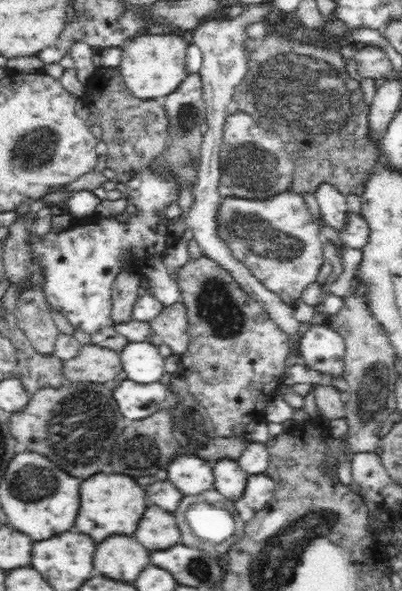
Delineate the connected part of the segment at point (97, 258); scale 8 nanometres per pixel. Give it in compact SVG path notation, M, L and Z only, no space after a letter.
M163 162L161 164L157 164L156 166L153 164L151 166L148 166L147 168L138 171L135 173L135 175L131 176L131 179L125 183L126 186L126 194L133 205L135 205L135 211L123 221L123 219L117 219L117 217L91 217L91 219L85 219L81 225L71 225L71 227L63 227L63 229L59 229L59 231L53 231L53 229L49 229L47 233L36 233L34 231L34 223L31 223L31 230L26 231L26 238L24 239L24 242L26 243L26 247L28 247L28 253L30 254L30 258L32 259L32 262L35 263L35 270L38 270L41 275L41 279L43 281L43 287L42 290L44 291L46 301L51 306L51 309L54 312L59 312L71 325L74 327L74 329L79 329L79 331L83 331L83 333L89 333L93 335L94 333L97 333L102 327L112 325L110 323L110 309L112 308L112 285L115 283L115 281L120 277L121 274L123 274L126 270L129 269L136 269L136 271L139 271L147 261L159 261L159 259L165 259L167 260L168 253L170 252L169 249L171 249L171 245L175 245L179 241L179 237L177 237L177 234L169 228L170 220L163 218L162 213L167 213L167 209L169 207L173 207L175 203L177 203L177 199L179 199L179 193L181 193L181 185L183 185L183 182L181 182L180 175L177 175L177 171L175 171L175 167L171 165L171 163Z

